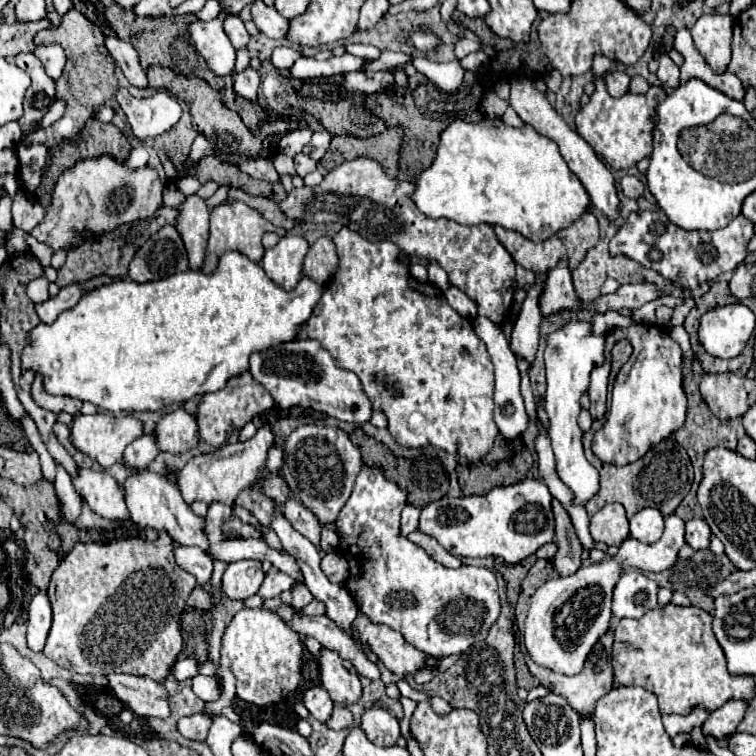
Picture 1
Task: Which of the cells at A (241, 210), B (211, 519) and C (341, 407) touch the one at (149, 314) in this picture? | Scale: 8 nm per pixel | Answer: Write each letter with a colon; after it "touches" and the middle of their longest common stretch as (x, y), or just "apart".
A: touches (224, 253)
B: apart
C: touches (269, 348)

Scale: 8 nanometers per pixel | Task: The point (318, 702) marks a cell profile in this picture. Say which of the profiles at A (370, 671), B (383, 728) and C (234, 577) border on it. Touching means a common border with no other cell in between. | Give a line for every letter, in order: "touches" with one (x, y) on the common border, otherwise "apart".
A: apart
B: apart
C: apart

